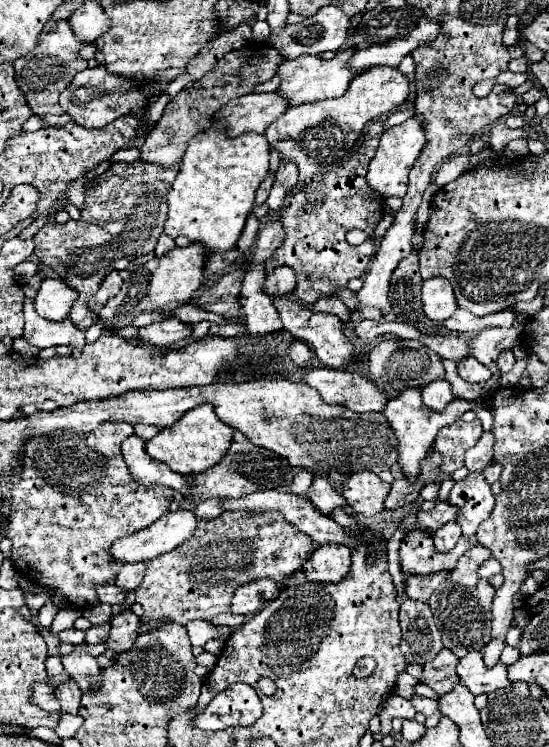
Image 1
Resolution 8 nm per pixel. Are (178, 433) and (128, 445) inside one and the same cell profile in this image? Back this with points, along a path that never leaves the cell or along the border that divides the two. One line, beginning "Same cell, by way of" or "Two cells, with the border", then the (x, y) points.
Two cells, with the border (146, 442), (146, 453), (152, 459), (165, 463), (165, 466), (168, 466), (172, 471), (185, 476)

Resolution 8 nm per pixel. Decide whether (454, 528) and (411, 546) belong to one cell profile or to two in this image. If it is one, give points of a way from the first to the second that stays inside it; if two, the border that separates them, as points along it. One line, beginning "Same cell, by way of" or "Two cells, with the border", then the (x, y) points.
Two cells, with the border (431, 533), (434, 547), (439, 552), (452, 550), (463, 534)

